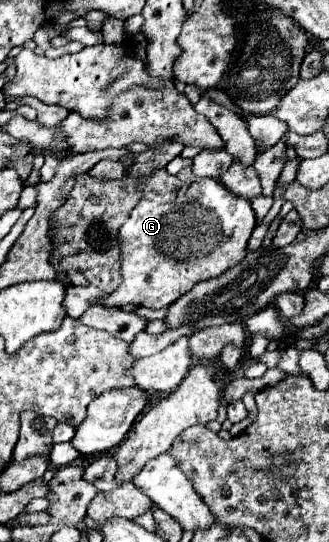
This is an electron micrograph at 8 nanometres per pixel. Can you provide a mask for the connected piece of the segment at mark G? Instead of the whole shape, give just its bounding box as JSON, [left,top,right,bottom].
[64,168,256,318]

